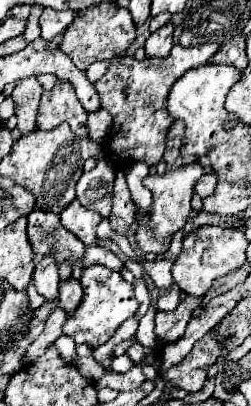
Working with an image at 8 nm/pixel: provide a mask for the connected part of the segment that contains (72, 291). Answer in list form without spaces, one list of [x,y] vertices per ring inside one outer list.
[[[68,279],[68,281],[60,283],[60,295],[58,295],[60,307],[62,307],[68,315],[72,315],[72,313],[78,309],[78,305],[82,303],[82,297],[84,297],[84,291],[82,291],[80,281]]]

